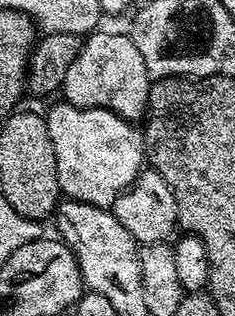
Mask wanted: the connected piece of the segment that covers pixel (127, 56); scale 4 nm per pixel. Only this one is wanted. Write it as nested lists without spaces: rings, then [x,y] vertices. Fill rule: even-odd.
[[[95,31],[83,41],[83,46],[77,55],[77,59],[73,59],[69,71],[65,71],[65,79],[61,90],[62,100],[68,101],[70,105],[85,107],[86,109],[108,109],[128,119],[135,119],[138,113],[139,116],[146,114],[152,77],[146,71],[141,53],[137,51],[133,39],[126,32],[101,32]]]

